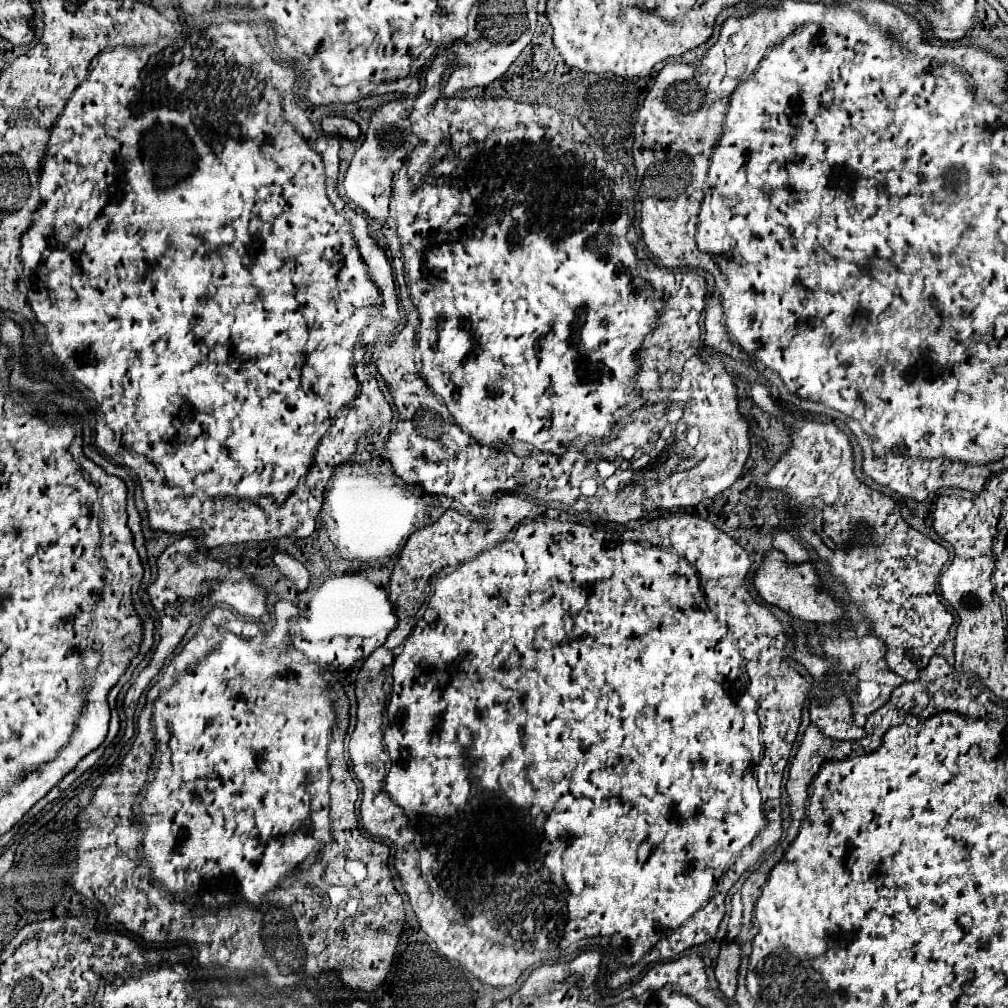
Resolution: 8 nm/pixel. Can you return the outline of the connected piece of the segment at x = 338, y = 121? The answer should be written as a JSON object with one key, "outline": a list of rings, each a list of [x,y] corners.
{"outline":[[[323,117],[321,127],[329,135],[339,135],[339,137],[347,137],[347,139],[359,137],[359,125],[347,117]]]}

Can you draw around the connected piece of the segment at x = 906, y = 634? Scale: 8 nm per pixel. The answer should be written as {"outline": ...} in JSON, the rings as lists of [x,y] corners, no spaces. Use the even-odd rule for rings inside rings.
{"outline":[[[751,381],[751,399],[755,401],[757,407],[765,409],[767,413],[775,413],[783,417],[785,423],[793,427],[793,443],[783,453],[781,461],[777,461],[775,467],[767,473],[767,485],[771,489],[785,491],[791,497],[791,503],[789,503],[791,507],[803,505],[805,509],[813,507],[821,513],[821,531],[801,529],[801,537],[817,549],[819,557],[825,557],[829,561],[831,575],[843,587],[847,587],[851,601],[869,615],[869,621],[873,625],[873,635],[883,639],[889,647],[887,663],[891,671],[901,675],[905,681],[915,681],[917,673],[935,655],[937,645],[945,641],[947,631],[953,623],[953,615],[947,611],[947,607],[939,601],[939,595],[937,595],[937,577],[941,573],[941,567],[949,559],[949,551],[943,545],[929,539],[927,535],[923,535],[921,531],[913,529],[901,517],[901,507],[891,497],[883,495],[881,491],[857,479],[855,469],[853,469],[853,449],[851,449],[849,437],[839,427],[835,427],[833,423],[803,421],[803,419],[795,419],[791,415],[781,413],[775,401],[771,399],[769,387],[759,381]],[[825,517],[835,517],[835,523],[833,523],[835,537],[823,531]]]}

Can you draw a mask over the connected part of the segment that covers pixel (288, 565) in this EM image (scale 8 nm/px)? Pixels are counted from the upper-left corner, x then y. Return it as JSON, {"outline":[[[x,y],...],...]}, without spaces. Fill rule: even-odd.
{"outline":[[[277,553],[277,555],[273,557],[273,561],[275,561],[275,565],[277,565],[276,568],[283,573],[285,577],[294,582],[294,587],[298,593],[308,588],[309,572],[301,561],[293,559],[293,557],[287,555],[287,553]]]}

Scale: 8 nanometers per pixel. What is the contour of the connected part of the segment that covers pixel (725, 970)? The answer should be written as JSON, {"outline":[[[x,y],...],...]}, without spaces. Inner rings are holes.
{"outline":[[[725,941],[717,959],[715,977],[719,981],[719,989],[731,999],[737,989],[737,971],[741,965],[741,945],[737,941]]]}

